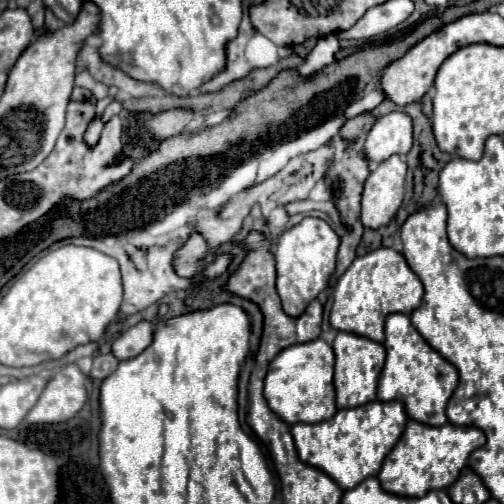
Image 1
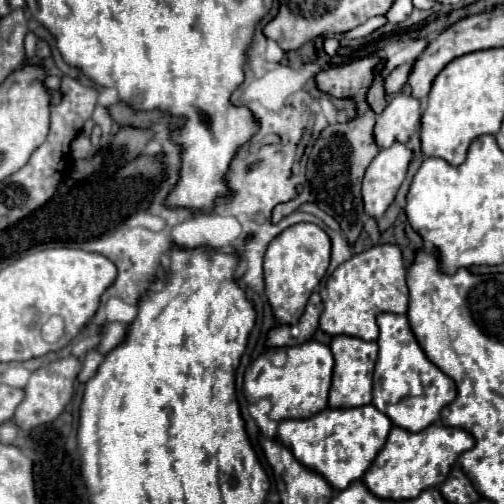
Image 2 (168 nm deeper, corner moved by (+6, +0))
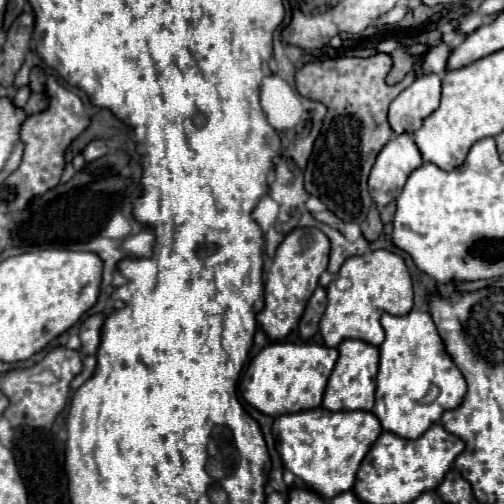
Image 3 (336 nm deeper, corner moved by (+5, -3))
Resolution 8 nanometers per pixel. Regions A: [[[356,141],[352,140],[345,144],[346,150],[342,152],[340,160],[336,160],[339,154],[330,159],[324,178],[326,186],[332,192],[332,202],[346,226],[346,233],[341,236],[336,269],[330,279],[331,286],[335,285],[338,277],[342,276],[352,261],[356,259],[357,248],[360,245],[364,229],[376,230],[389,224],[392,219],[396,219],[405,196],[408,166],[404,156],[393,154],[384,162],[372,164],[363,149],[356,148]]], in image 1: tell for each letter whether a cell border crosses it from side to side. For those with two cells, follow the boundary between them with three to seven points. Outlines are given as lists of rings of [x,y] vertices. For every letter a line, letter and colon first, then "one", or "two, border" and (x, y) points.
A: two, border (372, 164), (363, 183), (360, 198), (359, 218), (365, 228)

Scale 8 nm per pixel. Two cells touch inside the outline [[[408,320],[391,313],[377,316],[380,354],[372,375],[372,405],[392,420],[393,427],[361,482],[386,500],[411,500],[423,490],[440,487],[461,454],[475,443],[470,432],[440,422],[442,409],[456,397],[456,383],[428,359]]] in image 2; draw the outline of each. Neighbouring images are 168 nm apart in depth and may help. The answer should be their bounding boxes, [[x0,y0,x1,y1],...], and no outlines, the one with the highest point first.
[[372,313,456,432],[361,422,474,500]]

